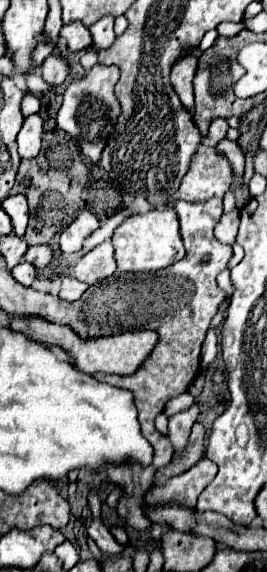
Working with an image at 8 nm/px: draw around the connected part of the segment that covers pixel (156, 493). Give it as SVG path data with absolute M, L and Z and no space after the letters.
M200 459L198 465L194 465L180 477L166 479L164 483L154 483L146 491L146 505L182 503L194 509L198 495L214 477L216 477L216 465L208 459Z

